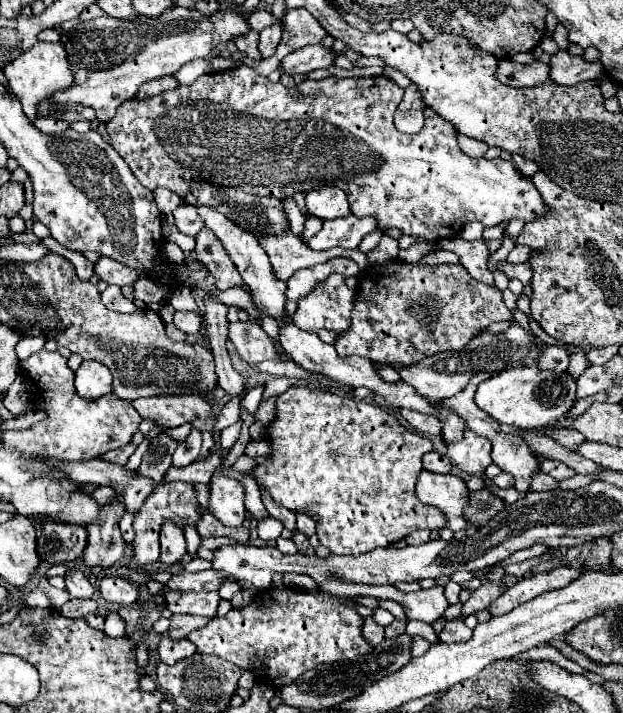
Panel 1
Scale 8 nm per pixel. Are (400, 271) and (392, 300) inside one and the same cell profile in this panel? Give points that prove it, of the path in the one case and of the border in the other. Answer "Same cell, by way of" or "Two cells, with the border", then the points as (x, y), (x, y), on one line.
Same cell, by way of (393, 285)

